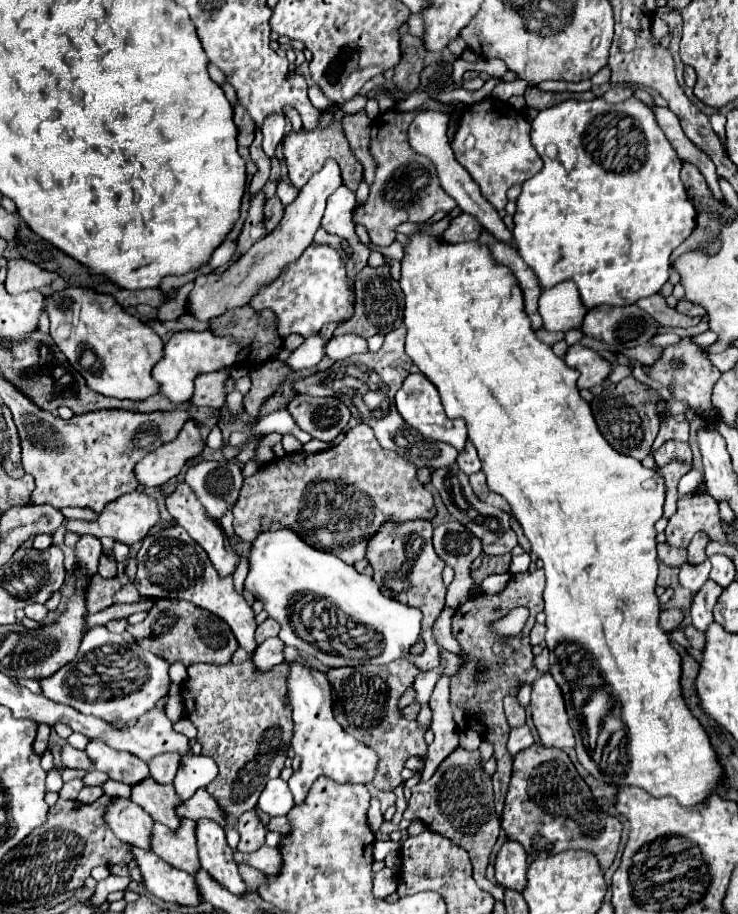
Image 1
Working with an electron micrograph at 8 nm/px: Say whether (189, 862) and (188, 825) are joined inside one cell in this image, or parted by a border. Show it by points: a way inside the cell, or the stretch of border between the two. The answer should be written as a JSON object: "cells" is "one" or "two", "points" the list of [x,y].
{"cells":"one","points":[[188,845]]}

